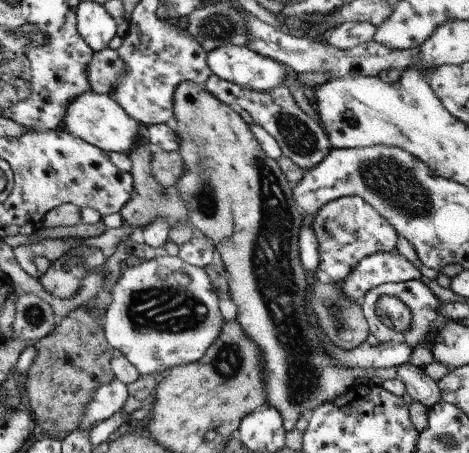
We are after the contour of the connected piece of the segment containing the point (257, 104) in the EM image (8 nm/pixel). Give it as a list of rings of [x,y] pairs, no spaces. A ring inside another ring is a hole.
[[[211,73],[202,86],[224,105],[235,108],[235,110],[245,110],[254,123],[257,123],[275,139],[282,155],[290,158],[292,163],[304,171],[319,164],[331,150],[327,135],[322,127],[297,107],[294,96],[284,82],[266,91],[256,91],[220,79]]]

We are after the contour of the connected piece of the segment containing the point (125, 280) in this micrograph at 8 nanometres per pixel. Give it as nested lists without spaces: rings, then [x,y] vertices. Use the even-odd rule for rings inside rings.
[[[161,252],[151,260],[136,264],[134,267],[126,268],[109,291],[111,293],[111,303],[106,306],[101,318],[105,340],[109,343],[109,346],[112,346],[116,354],[123,355],[131,364],[133,364],[133,366],[135,366],[140,372],[140,375],[153,373],[161,376],[170,368],[197,360],[200,356],[203,356],[207,347],[209,347],[213,340],[215,340],[215,337],[220,333],[219,329],[221,328],[221,325],[225,322],[219,313],[217,296],[209,283],[209,278],[203,267],[190,265],[188,262],[182,261],[178,255],[170,256]]]

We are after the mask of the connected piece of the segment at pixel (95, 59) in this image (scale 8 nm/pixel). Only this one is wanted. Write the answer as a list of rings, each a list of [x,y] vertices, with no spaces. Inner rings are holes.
[[[115,49],[93,53],[86,72],[91,92],[109,95],[125,72],[126,64]]]

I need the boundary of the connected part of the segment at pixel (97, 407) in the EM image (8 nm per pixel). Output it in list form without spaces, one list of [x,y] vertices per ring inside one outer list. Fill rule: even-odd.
[[[113,379],[102,384],[88,400],[86,410],[80,418],[79,429],[89,429],[98,422],[109,418],[122,410],[123,403],[128,397],[126,385]]]

